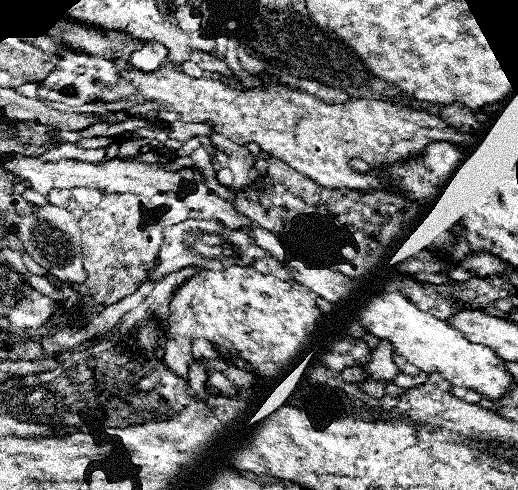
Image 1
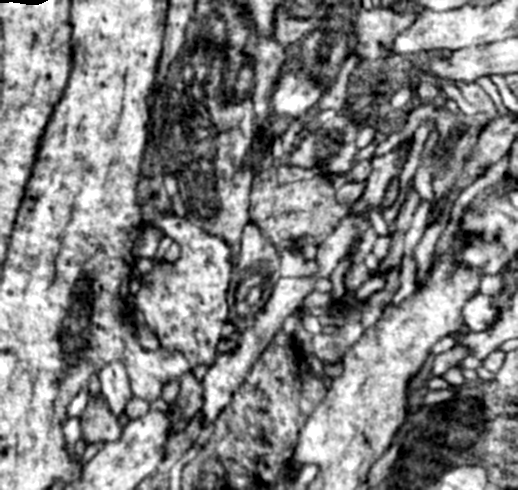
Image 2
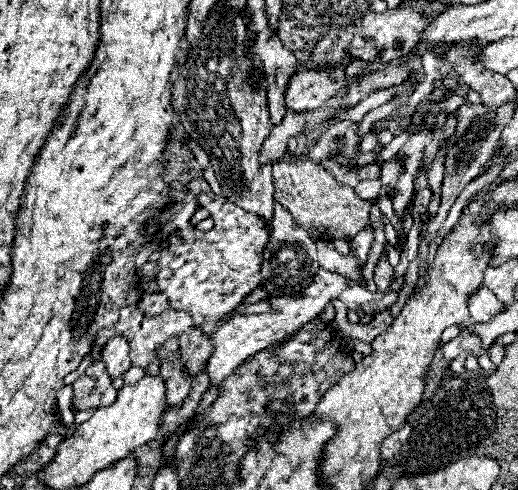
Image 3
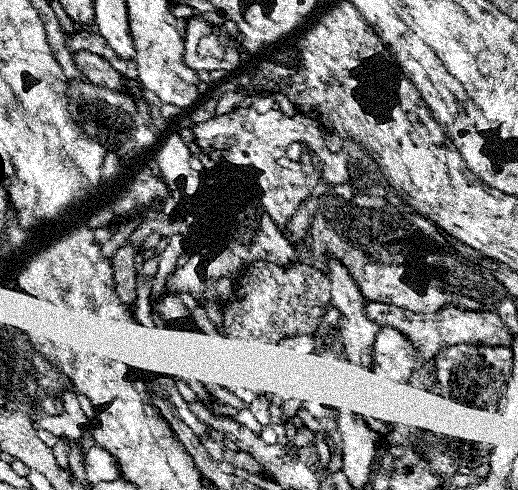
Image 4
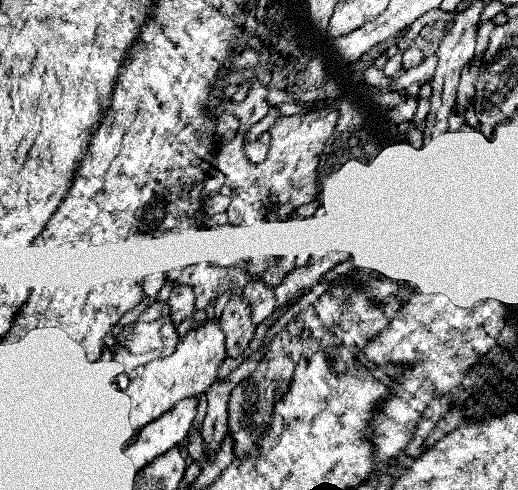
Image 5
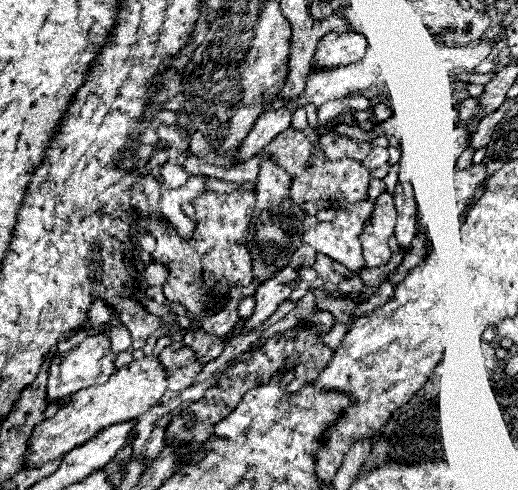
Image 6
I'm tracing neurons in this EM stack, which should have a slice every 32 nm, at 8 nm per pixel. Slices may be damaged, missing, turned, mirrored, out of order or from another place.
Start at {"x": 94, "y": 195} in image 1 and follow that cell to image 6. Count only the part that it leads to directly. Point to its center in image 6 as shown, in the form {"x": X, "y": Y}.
{"x": 379, "y": 156}

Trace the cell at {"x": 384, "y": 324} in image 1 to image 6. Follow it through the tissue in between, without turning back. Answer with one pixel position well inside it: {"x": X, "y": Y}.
{"x": 133, "y": 392}

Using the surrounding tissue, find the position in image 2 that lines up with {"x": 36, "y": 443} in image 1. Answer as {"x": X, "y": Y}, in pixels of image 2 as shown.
{"x": 147, "y": 77}

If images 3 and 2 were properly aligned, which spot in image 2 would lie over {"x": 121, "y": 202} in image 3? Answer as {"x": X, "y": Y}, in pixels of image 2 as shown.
{"x": 101, "y": 227}

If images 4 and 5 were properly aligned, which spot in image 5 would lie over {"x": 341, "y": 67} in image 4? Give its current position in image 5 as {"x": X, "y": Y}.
{"x": 147, "y": 155}

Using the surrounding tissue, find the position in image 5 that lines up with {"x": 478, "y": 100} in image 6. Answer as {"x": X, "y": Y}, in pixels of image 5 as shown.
{"x": 453, "y": 41}

